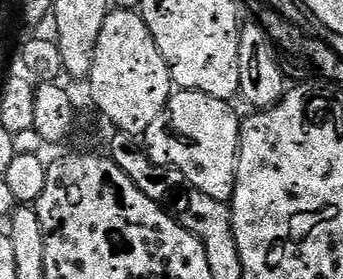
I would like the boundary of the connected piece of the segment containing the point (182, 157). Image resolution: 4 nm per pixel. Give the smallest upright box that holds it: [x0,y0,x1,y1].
[143,89,242,203]

